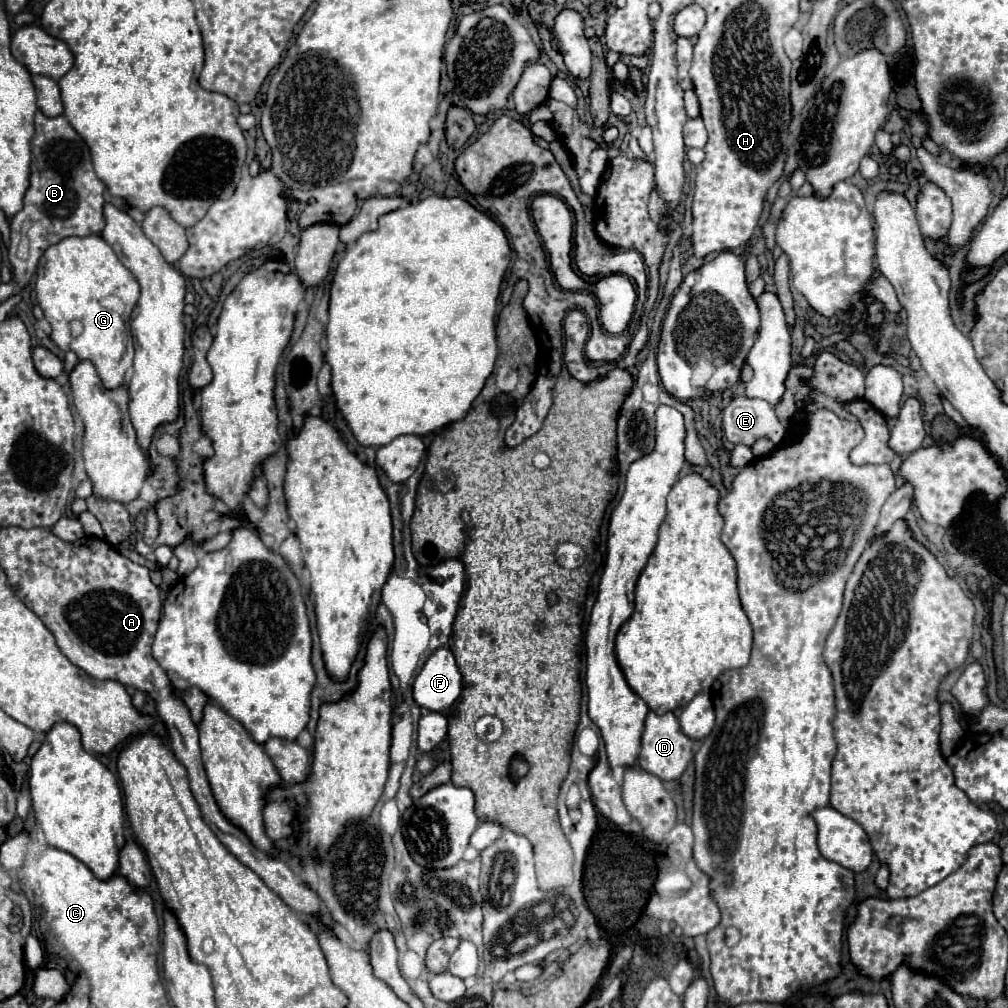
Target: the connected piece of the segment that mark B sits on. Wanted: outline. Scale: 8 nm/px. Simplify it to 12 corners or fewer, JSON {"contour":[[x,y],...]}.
{"contour":[[35,114],[11,218],[19,294],[63,236],[99,234],[103,190],[65,116]]}

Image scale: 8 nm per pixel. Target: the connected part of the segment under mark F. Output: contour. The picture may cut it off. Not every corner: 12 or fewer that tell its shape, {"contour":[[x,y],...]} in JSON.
{"contour":[[437,648],[413,682],[421,708],[441,712],[463,690],[449,648]]}

